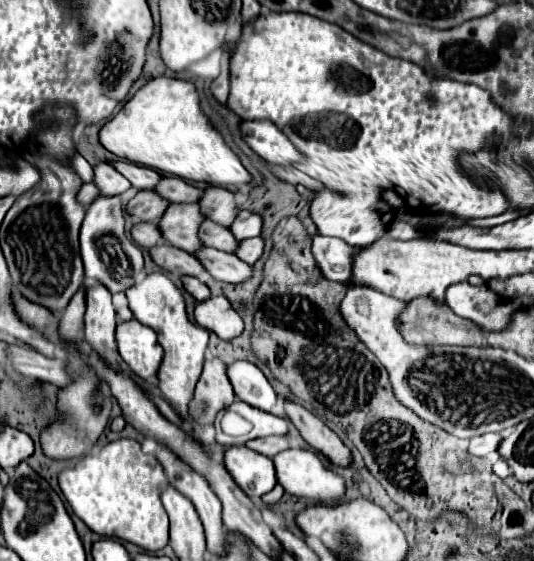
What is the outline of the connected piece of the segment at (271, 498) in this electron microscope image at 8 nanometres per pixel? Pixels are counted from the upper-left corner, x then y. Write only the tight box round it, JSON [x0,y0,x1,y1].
[261,484,285,508]

